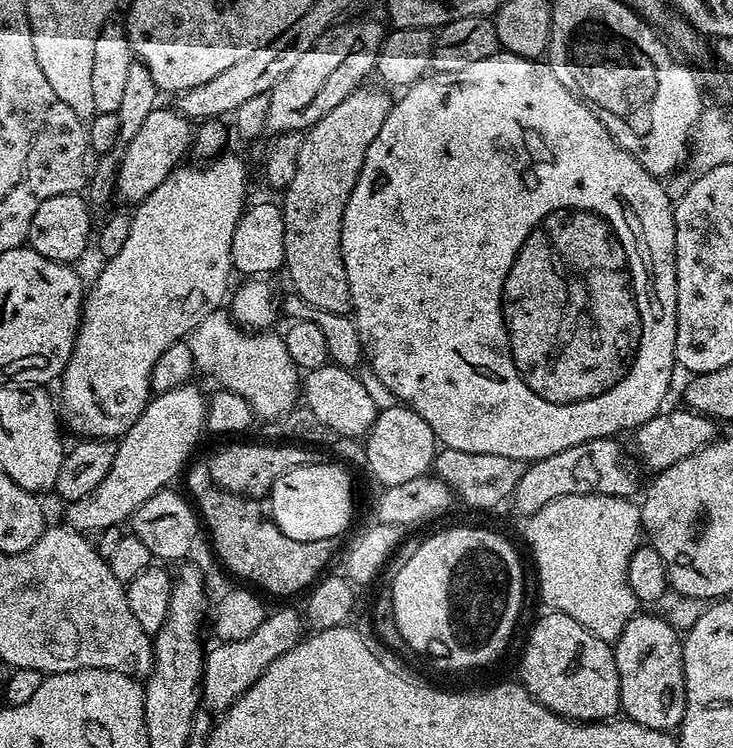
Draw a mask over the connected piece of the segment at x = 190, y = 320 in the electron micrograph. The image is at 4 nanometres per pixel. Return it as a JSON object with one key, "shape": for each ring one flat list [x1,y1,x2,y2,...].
{"shape":[[221,154,207,162,192,162,196,164,190,165,189,168,187,166,177,168,166,178,166,182,162,182,162,186,158,186,158,190,154,190,154,194,150,194,145,200,135,205,134,211,131,213,130,238,126,238,122,250,118,250,118,254,114,254,114,258,106,261,103,265,105,268,97,274,96,281,87,289,84,307,80,314,80,326,76,330,76,345,64,368,64,375,58,381,58,387,60,387,58,404,62,409,63,419,66,424,66,419,68,419,69,426,74,431,81,432,79,434,81,437,119,438,124,435,126,430,130,430,130,426,134,426,134,422,138,422,142,410,153,395,150,374,154,370,154,362,158,362,158,358,162,358,162,353,170,350,170,346,174,346,174,342,184,340,188,333,194,330,194,326,198,326,198,322,202,322,202,318,206,318,206,314,221,311,223,304,220,303,223,300,225,303,230,292,228,279,234,276,230,258,230,238,234,234,234,226,238,226,240,215,244,212,246,201,249,199,249,197,247,198,248,168,238,157,228,155]]}

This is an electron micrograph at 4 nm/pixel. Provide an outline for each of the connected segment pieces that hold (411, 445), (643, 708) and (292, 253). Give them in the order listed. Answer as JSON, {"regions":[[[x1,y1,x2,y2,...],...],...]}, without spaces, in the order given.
{"regions":[[[399,402,389,409,377,411,374,426,368,431,363,444,368,468,384,488,402,486,402,482,410,482,410,478,429,475,438,451,438,441,434,430,430,430,430,422,426,422,426,418,422,418,422,414,413,408]],[[637,614,615,640,614,651,623,715,642,726,650,726,650,730,672,732,679,729,686,714,684,645,681,633,663,615]],[[368,87,356,88,349,96,342,98,342,102,338,102,338,106,330,110,330,114,326,114,303,133,302,150,298,150,298,170,294,173,290,186,282,192,286,226,286,258,283,271,288,272,288,280,292,283,291,291,310,302,310,306,318,306,318,310,330,310,330,314,343,316,351,313,352,299,342,258,342,218,346,214,346,202,350,202,350,194,354,194,354,186,358,182,358,174,366,158,366,150,370,150,370,142,374,142,378,130,382,130,382,122,386,122,394,103,393,97,388,97,389,93,383,87]]]}

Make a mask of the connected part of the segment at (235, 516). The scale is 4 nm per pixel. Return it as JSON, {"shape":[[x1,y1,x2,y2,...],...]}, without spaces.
{"shape":[[203,463,194,464,191,465,192,473,191,468,187,473,187,495,194,501,195,511,203,527,204,524,208,527,208,536,212,539,212,548,217,558,234,575,249,580,244,581,249,585,257,584,252,586,261,593,273,592,276,596,292,596,300,591,303,593,325,575,324,567,336,556,337,538,318,538,314,542,298,542,294,538,286,538,286,534,282,534,282,530,278,530,272,521,271,515,266,514,265,509,264,512,260,509,259,499,239,496,219,488,206,479]]}

